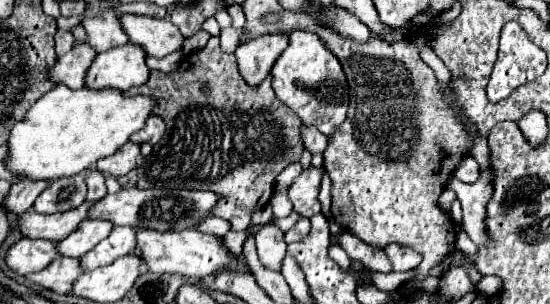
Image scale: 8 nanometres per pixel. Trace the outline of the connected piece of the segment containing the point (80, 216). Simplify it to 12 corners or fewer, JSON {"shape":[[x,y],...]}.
{"shape":[[96,202],[60,214],[26,212],[26,238],[62,240],[88,216]]}

